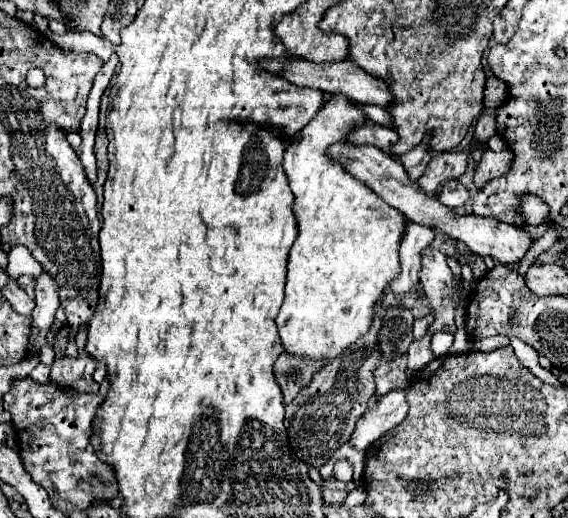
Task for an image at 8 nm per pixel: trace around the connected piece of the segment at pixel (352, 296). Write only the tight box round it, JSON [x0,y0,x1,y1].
[277,94,407,358]

